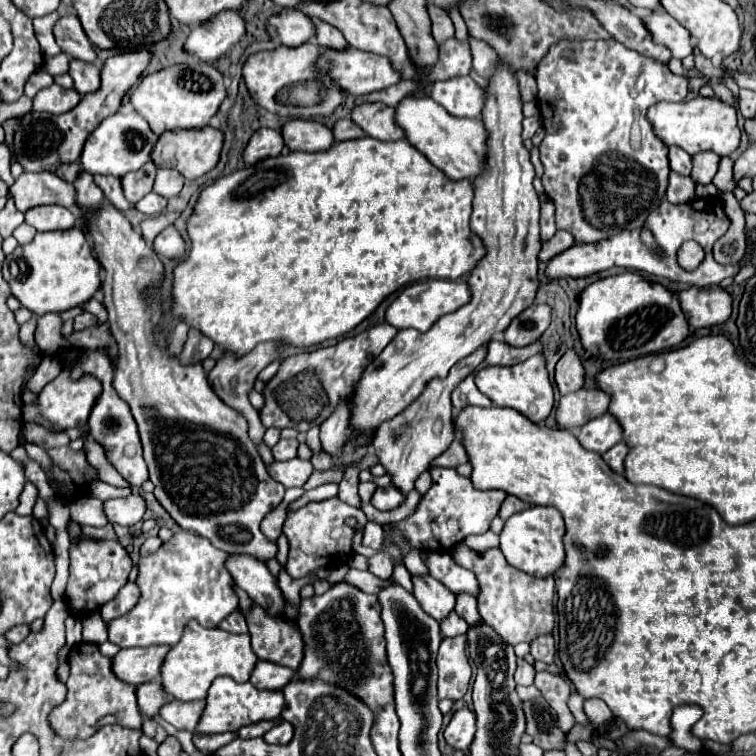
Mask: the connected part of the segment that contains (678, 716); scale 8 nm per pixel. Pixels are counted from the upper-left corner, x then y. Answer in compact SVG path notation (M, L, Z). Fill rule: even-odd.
M683 704L683 706L677 706L673 710L673 716L671 716L671 734L667 736L671 746L677 746L677 748L683 748L685 752L699 752L703 748L701 740L691 732L693 724L703 716L703 710L701 706L697 704Z

